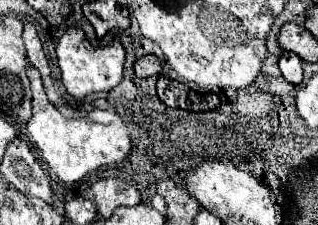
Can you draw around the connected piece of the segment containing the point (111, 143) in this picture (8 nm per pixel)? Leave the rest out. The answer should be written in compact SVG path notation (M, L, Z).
M28 64L28 78L32 88L32 118L28 120L28 132L32 142L38 146L42 158L50 164L56 176L64 184L74 184L98 166L114 164L126 158L130 150L130 140L126 134L126 124L112 110L92 110L84 118L64 118L46 98L40 74Z

